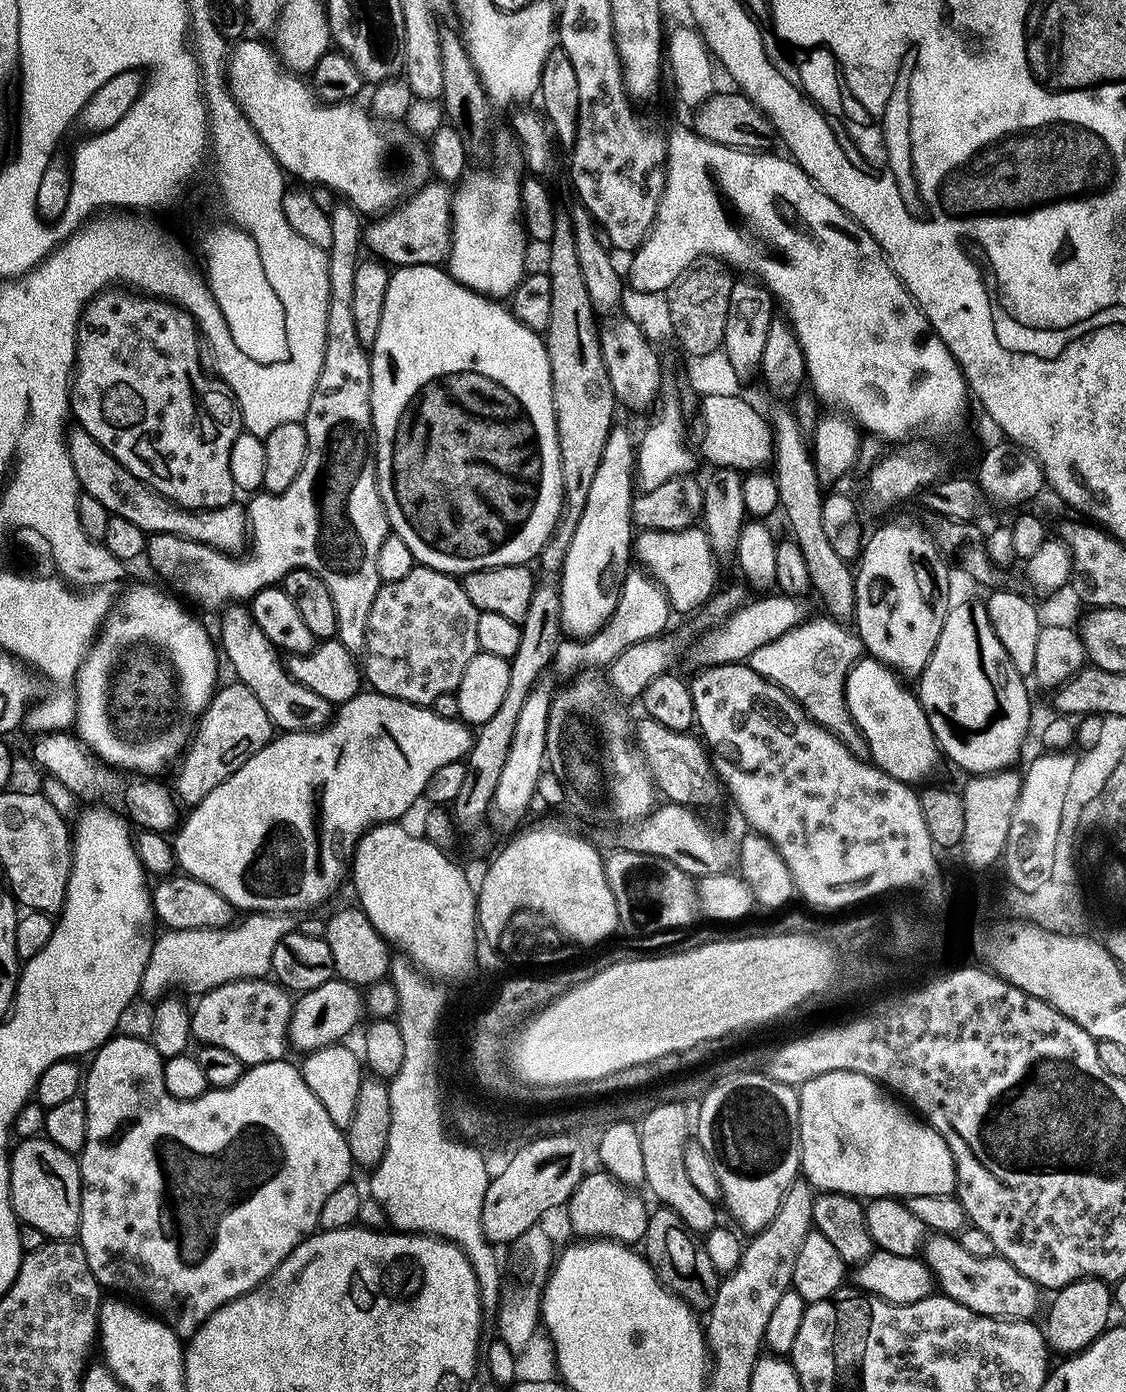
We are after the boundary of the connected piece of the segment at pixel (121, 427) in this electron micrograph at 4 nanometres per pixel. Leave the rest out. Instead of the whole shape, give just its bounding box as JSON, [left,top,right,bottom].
[71,292,242,510]

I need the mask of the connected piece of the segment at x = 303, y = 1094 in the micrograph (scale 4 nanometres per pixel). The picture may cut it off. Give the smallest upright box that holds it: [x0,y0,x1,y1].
[78,1035,354,1338]

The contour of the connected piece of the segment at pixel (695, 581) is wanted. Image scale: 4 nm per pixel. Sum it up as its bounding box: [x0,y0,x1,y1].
[634,527,718,612]

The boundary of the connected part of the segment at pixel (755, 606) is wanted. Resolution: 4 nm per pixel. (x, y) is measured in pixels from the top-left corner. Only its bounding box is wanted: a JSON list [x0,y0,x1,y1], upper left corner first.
[691,594,805,666]

